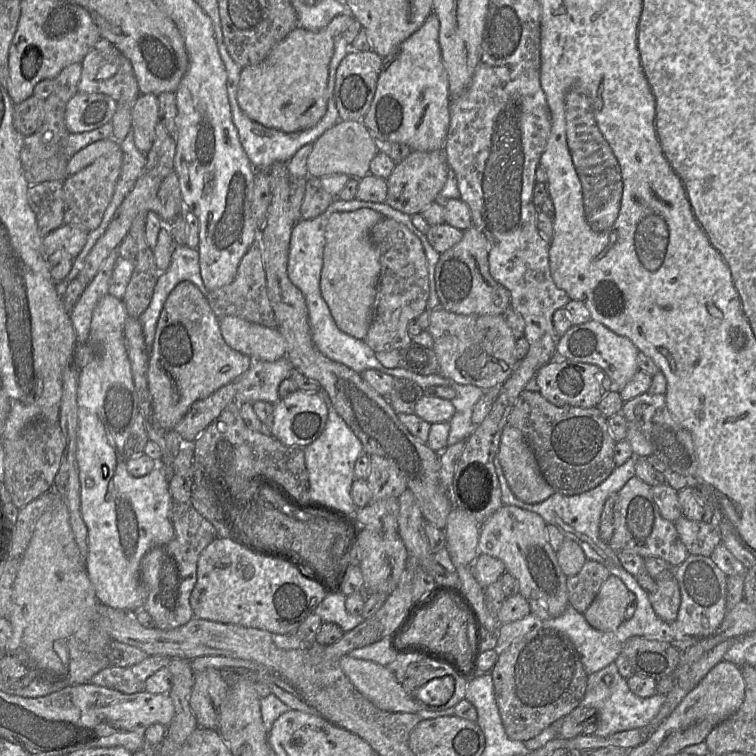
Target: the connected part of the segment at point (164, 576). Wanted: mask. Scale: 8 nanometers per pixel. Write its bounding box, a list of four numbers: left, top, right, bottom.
[140,500,218,630]

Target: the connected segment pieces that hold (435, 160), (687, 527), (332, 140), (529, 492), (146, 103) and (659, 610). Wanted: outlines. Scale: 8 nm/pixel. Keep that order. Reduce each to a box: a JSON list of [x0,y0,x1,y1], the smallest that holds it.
[[386,150,449,216],[675,515,721,557],[307,121,378,179],[497,424,555,504],[131,94,159,155],[648,576,680,622]]

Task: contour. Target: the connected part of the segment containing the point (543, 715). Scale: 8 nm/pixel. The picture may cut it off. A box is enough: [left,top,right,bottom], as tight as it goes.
[492,628,588,742]

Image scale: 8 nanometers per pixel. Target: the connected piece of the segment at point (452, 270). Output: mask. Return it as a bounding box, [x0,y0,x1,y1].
[435,226,511,315]

